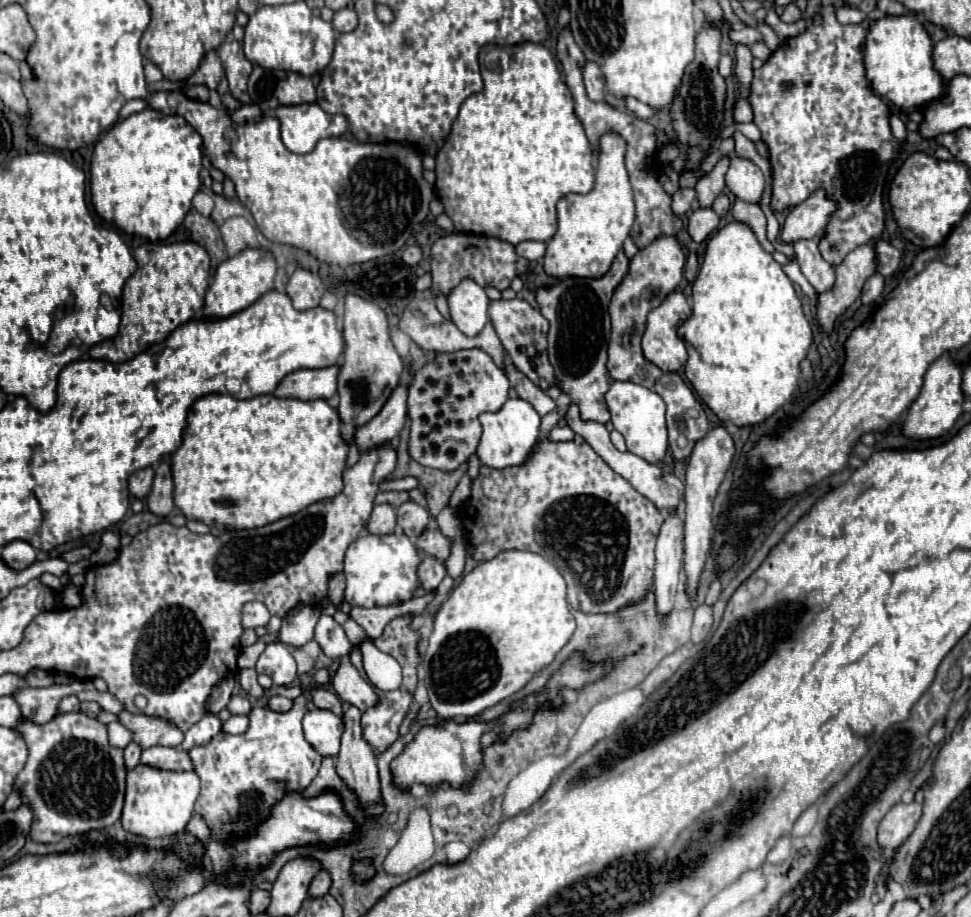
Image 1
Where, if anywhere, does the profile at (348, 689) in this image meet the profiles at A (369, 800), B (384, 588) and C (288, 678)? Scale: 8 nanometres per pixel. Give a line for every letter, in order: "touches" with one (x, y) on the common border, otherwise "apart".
A: touches (355, 706)
B: apart
C: apart

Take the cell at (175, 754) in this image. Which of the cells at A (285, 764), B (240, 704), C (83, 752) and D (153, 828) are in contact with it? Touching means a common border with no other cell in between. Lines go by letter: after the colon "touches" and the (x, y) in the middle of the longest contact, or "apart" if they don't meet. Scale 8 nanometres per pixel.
A: touches (191, 760)
B: apart
C: apart
D: touches (165, 769)

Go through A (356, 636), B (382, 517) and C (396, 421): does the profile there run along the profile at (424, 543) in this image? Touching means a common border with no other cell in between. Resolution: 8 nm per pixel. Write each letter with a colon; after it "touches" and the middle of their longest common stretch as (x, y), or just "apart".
A: apart
B: apart
C: apart

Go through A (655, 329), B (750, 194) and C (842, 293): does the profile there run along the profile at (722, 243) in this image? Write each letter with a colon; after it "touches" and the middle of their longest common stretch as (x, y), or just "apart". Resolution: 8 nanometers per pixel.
A: touches (681, 337)
B: apart
C: touches (813, 331)

